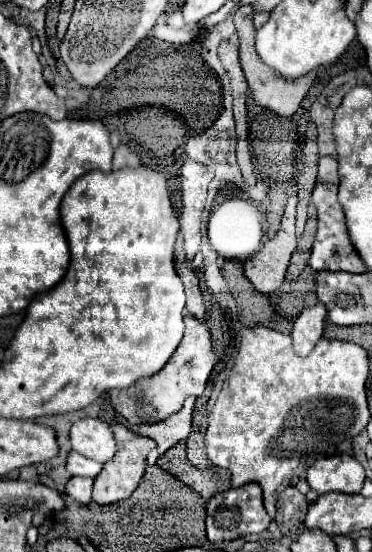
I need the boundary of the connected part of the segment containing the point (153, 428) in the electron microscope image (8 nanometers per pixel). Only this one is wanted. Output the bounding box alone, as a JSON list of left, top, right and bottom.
[131,397,195,463]

